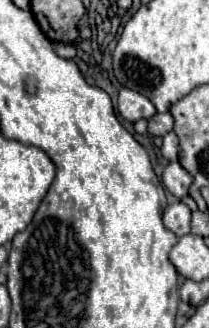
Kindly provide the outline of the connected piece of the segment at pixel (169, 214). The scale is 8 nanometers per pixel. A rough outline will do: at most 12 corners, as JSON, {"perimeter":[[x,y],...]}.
{"perimeter":[[172,203],[164,225],[178,237],[190,233],[190,209]]}

